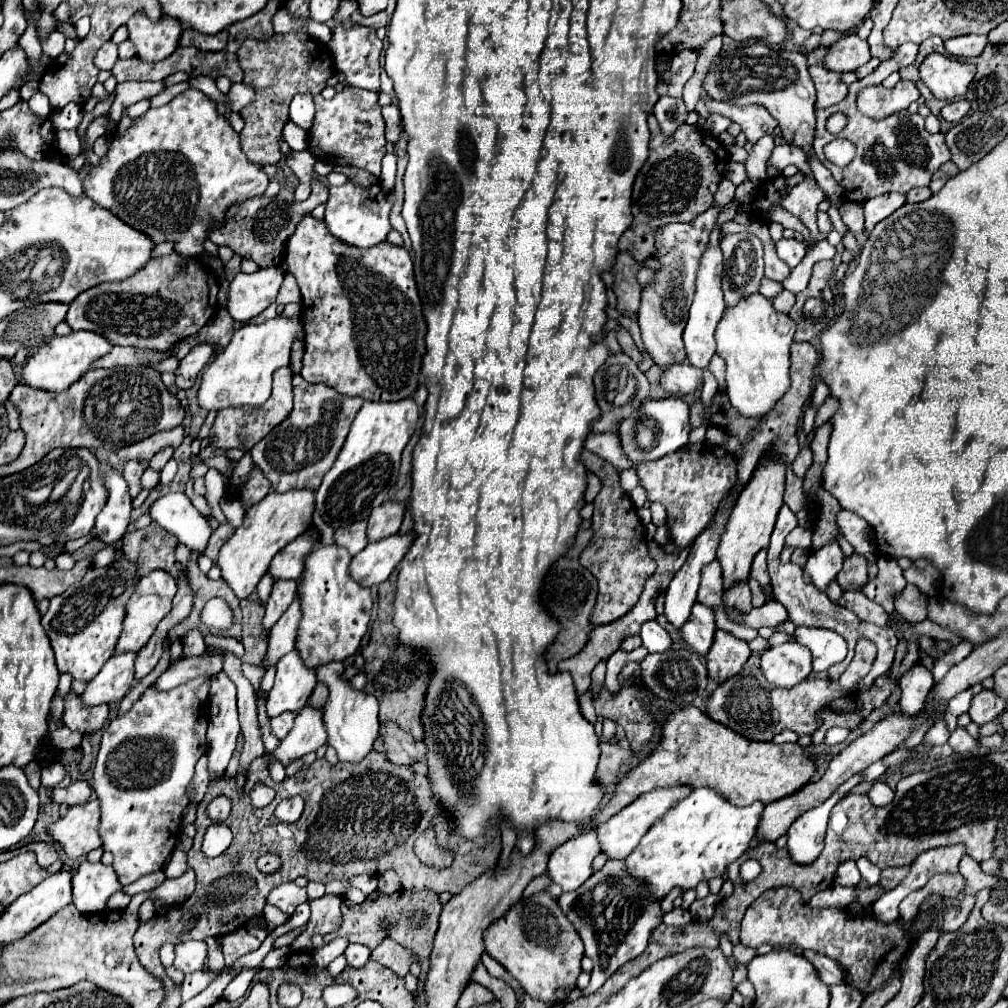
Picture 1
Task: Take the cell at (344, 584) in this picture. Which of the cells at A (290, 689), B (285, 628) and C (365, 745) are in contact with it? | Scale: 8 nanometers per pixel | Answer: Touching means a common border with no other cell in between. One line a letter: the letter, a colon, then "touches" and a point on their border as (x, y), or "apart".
A: touches (303, 659)
B: touches (300, 620)
C: touches (328, 661)

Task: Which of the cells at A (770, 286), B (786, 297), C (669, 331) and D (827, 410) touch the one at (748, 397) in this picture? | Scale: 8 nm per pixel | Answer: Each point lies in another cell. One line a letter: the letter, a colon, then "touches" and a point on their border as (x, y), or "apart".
A: touches (765, 297)
B: touches (777, 309)
C: apart
D: apart

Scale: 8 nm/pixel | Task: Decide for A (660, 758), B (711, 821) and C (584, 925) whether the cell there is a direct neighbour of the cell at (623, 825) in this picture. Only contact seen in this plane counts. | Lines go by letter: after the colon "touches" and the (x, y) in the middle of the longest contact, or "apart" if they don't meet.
A: touches (644, 793)
B: touches (656, 822)
C: touches (616, 859)

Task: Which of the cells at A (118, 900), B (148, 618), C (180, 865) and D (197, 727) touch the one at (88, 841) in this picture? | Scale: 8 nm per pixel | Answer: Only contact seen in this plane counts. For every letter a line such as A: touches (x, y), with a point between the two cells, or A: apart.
A: apart
B: apart
C: apart
D: touches (100, 819)

